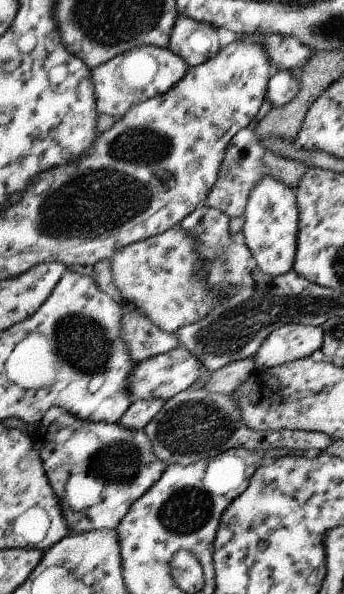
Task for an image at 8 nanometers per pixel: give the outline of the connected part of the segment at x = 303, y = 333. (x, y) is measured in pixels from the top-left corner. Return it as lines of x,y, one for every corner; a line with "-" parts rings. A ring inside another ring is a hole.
288,323
272,332
253,356
256,370
269,369
310,357
324,343
324,329
314,325

